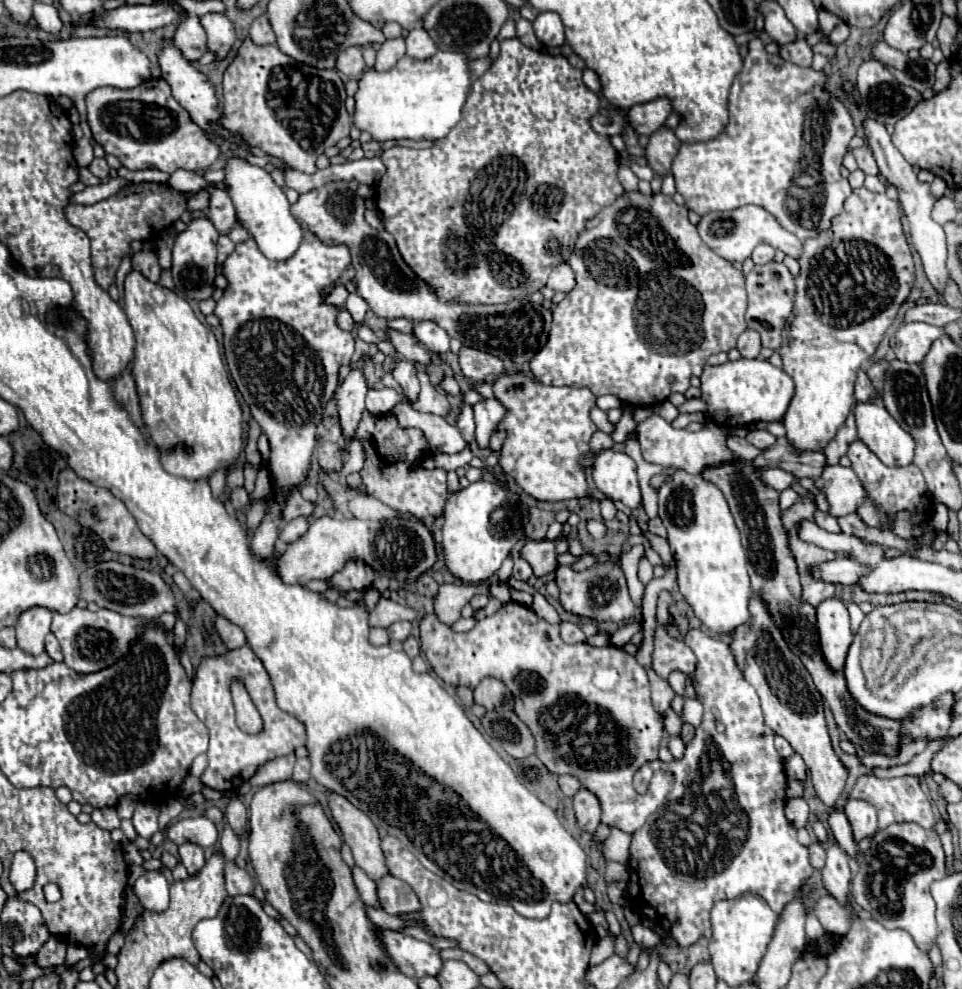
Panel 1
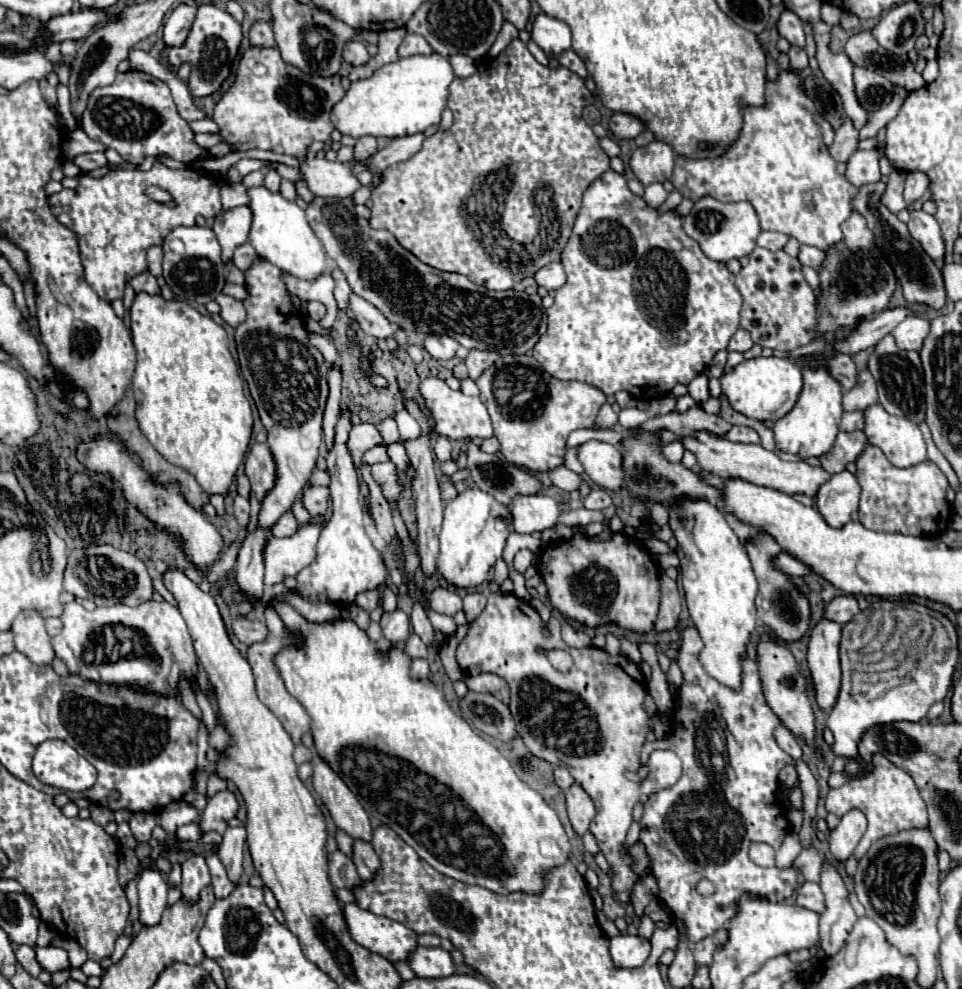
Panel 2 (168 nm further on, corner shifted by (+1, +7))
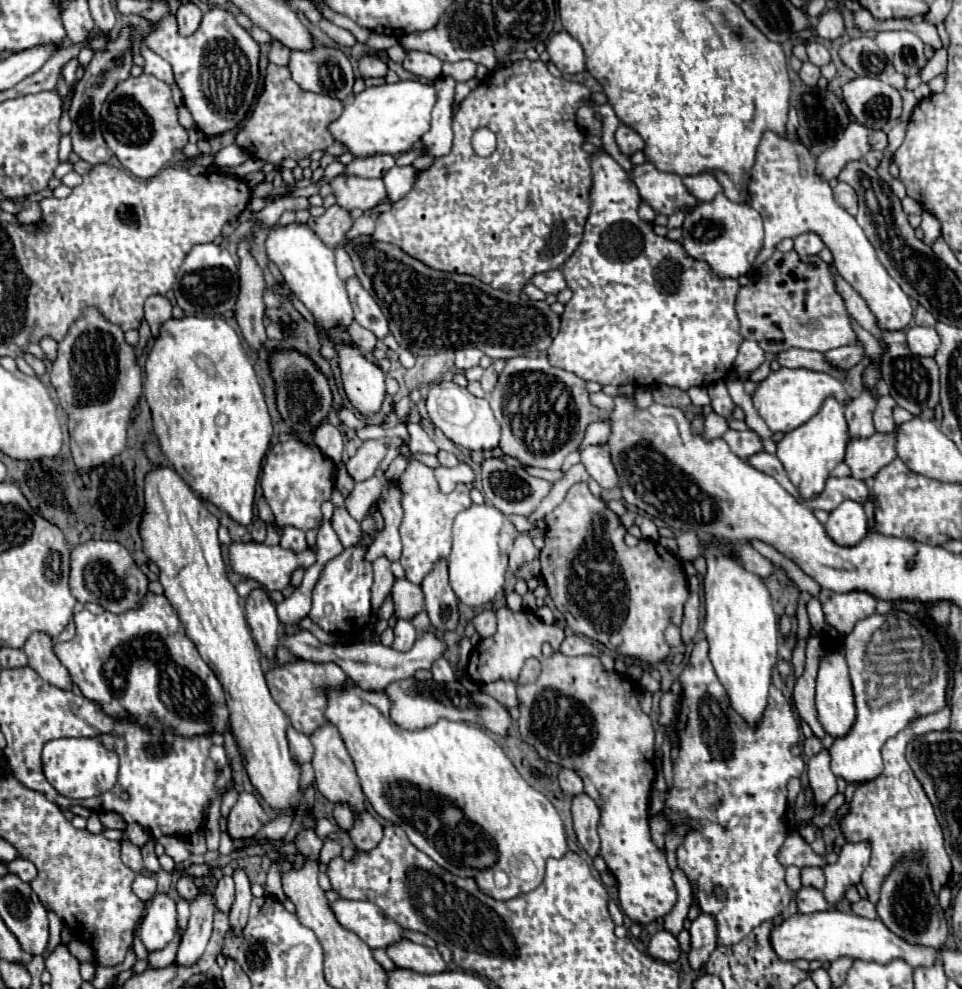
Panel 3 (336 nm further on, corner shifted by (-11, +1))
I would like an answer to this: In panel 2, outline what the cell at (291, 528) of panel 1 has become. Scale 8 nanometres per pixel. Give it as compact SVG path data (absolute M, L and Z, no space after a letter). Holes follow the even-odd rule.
M287 511L287 513L281 515L281 519L271 527L271 533L273 533L275 537L291 537L291 535L297 531L297 527L299 527L299 525L297 525L293 513Z

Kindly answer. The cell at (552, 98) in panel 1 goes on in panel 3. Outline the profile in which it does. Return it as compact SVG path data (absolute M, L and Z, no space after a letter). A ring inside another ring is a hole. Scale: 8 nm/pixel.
M521 59L515 61L509 67L499 67L489 75L499 75L493 79L483 79L459 105L455 119L453 119L453 149L449 155L435 159L427 169L419 171L415 177L415 183L411 187L411 191L401 197L399 201L395 201L391 205L389 211L385 211L383 215L377 217L375 221L375 233L373 237L377 241L389 241L397 247L401 247L407 255L423 261L425 265L429 265L431 269L439 269L439 271L447 271L447 273L465 273L465 275L473 275L479 281L507 291L507 293L515 293L521 291L533 275L543 273L543 271L551 271L551 269L559 269L577 249L577 245L581 243L583 237L583 225L587 221L587 215L591 211L591 187L593 187L593 173L591 173L591 155L583 151L583 143L585 143L585 135L583 131L577 127L575 115L577 109L583 105L593 105L593 93L583 85L583 83L575 83L575 81L567 81L567 79L557 79L553 77L543 61L529 61L529 59ZM487 127L497 135L497 149L493 155L489 157L479 157L473 151L471 145L471 137L477 129Z

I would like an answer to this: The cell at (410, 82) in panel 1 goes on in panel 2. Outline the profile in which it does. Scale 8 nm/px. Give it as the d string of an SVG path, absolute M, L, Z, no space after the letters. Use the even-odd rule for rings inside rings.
M433 53L429 57L425 57L425 55L403 57L395 63L383 65L369 79L361 79L361 81L351 83L345 97L331 109L331 121L341 135L349 135L353 139L359 139L365 135L393 139L393 137L407 137L407 135L425 131L429 125L435 125L441 121L441 113L447 105L449 83L453 79L455 79L455 75L453 75L453 69L451 69L447 57L441 57L437 53Z

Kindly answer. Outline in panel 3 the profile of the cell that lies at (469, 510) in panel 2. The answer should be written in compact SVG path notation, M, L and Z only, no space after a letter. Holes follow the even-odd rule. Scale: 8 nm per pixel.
M471 505L455 517L453 547L449 555L449 585L469 607L487 605L501 589L507 573L507 555L517 531L513 523L493 505Z

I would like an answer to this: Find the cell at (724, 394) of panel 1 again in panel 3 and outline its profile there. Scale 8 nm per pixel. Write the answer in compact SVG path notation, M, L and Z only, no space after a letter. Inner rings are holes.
M781 367L779 371L771 371L769 377L757 385L757 389L753 391L751 397L753 397L753 405L759 413L759 417L767 423L767 427L773 433L789 433L789 431L797 429L799 425L807 423L819 411L825 397L829 397L829 395L837 397L843 403L847 403L847 399L849 399L845 385L827 373Z

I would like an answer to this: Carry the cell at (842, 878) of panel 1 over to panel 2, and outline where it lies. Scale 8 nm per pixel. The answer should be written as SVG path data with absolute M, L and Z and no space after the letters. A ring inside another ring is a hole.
M823 865L821 871L821 891L825 895L825 913L821 913L821 949L827 957L833 957L851 933L857 915L849 903L849 891L843 883L843 873L839 865Z

